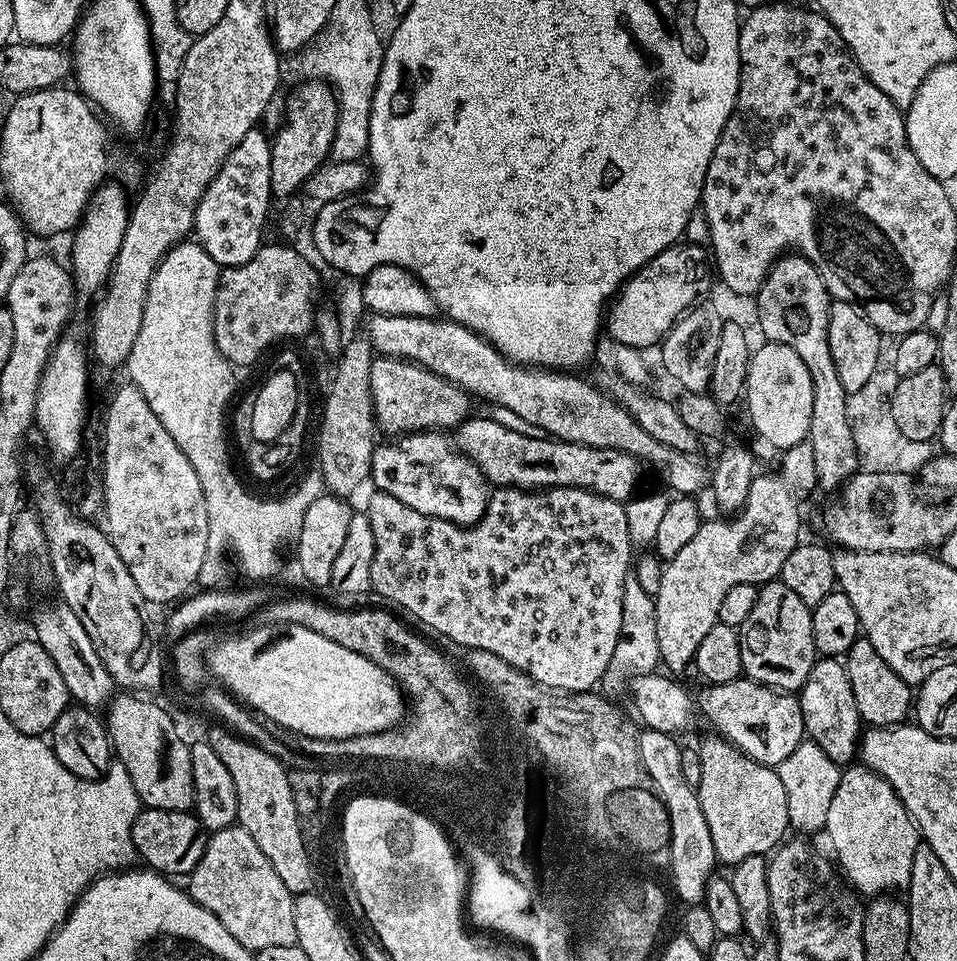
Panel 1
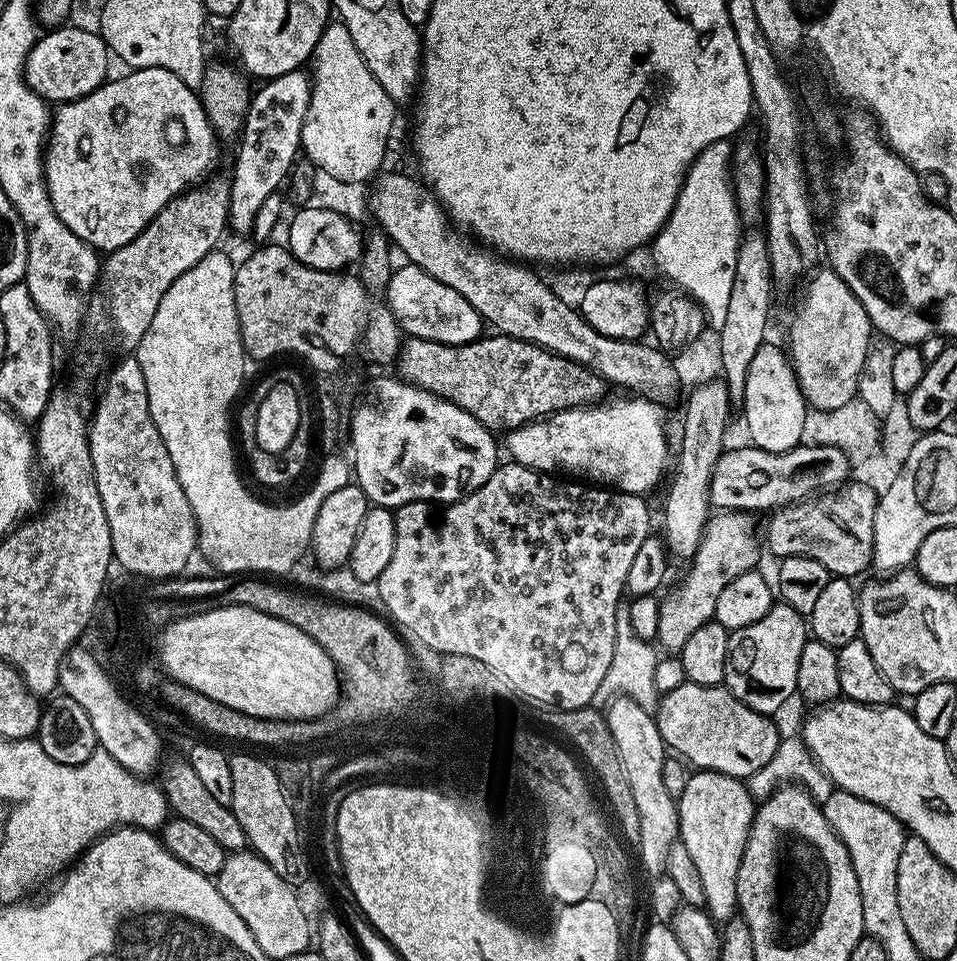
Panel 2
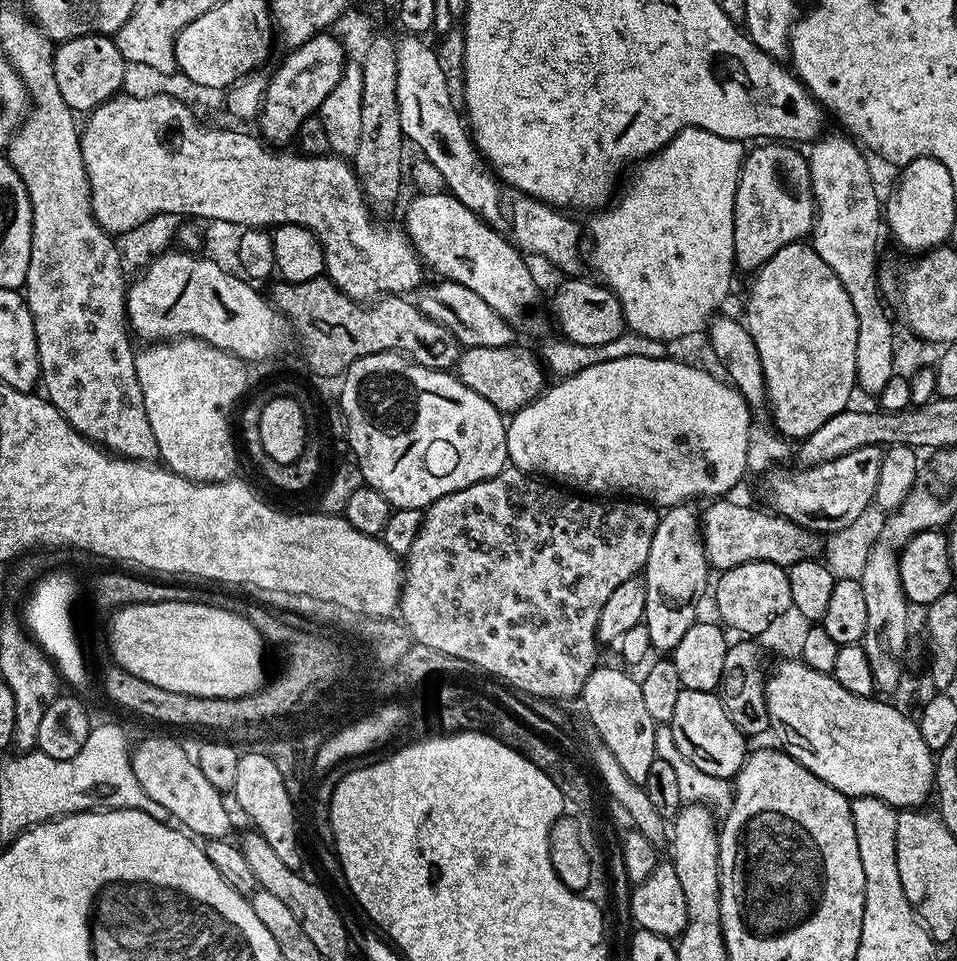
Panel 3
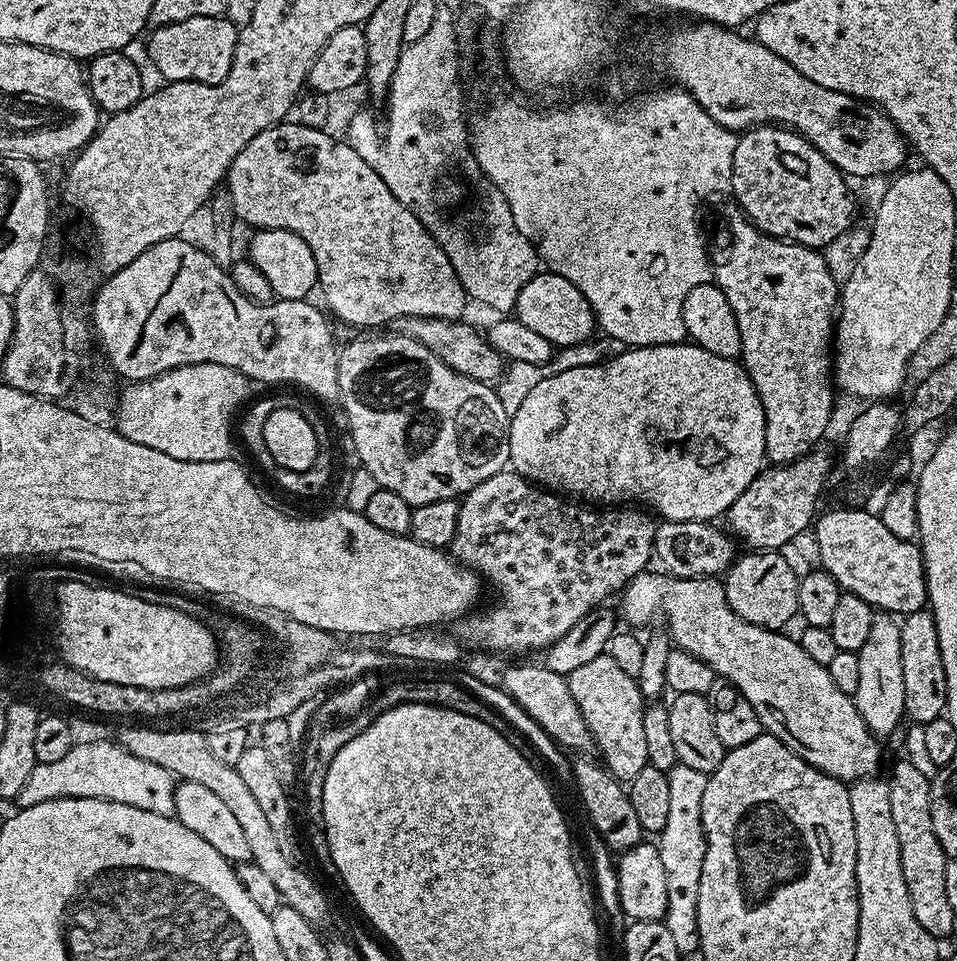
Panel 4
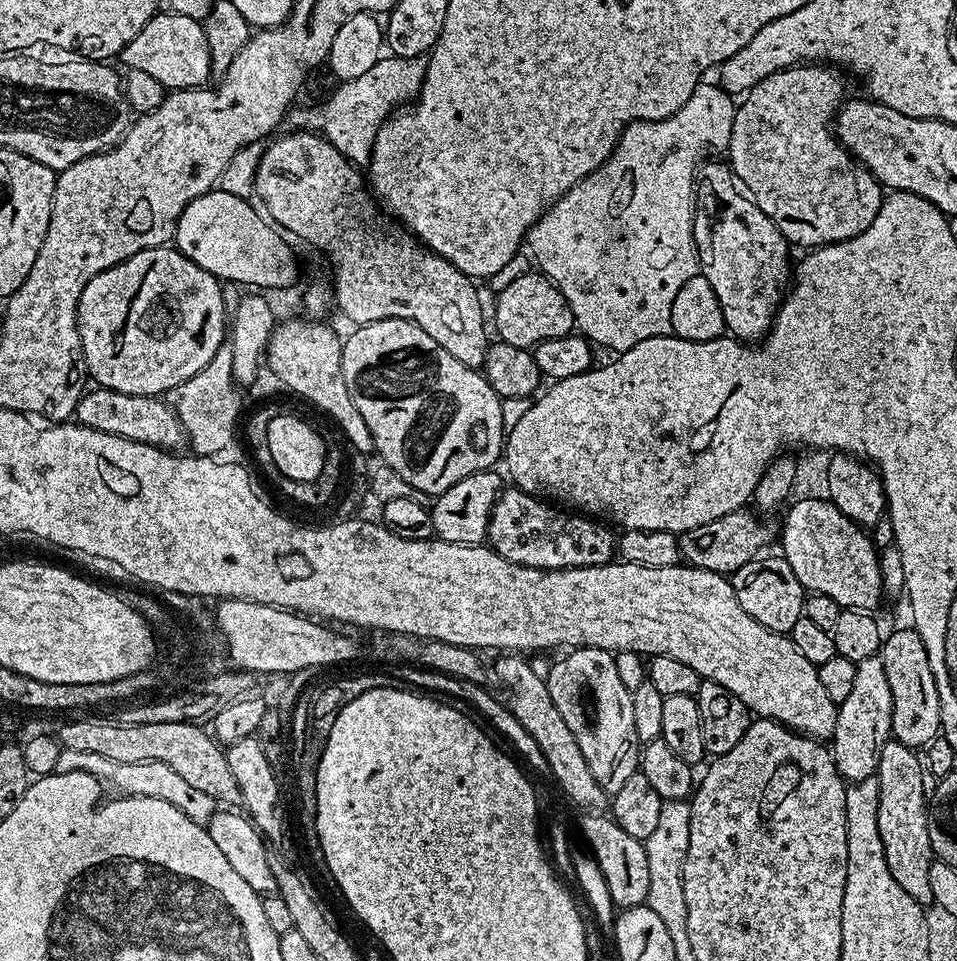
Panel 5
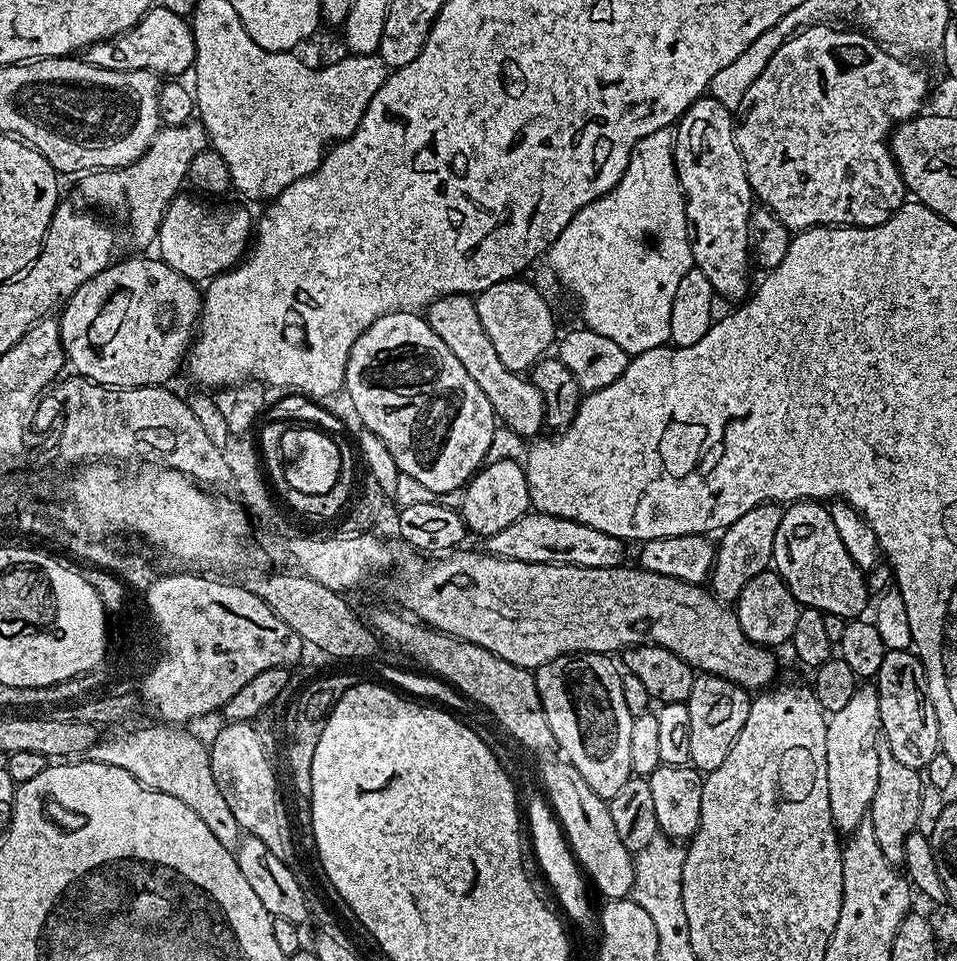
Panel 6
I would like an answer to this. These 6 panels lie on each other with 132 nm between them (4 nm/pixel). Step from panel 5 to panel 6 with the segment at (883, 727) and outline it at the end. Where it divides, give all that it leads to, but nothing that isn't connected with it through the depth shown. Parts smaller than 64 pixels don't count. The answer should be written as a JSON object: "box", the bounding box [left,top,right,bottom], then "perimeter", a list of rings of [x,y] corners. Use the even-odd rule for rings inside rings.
{"box":[826,686,881,834],"perimeter":[[[858,686],[854,690],[854,695],[850,697],[850,702],[846,702],[846,706],[842,706],[842,710],[831,713],[827,717],[828,725],[826,726],[826,782],[830,786],[830,814],[834,818],[837,829],[841,833],[851,834],[856,827],[864,821],[867,817],[868,809],[872,806],[872,799],[874,798],[874,790],[878,786],[878,742],[876,741],[879,736],[881,736],[880,731],[880,711],[878,710],[878,694],[876,693],[875,687],[868,686]]]}

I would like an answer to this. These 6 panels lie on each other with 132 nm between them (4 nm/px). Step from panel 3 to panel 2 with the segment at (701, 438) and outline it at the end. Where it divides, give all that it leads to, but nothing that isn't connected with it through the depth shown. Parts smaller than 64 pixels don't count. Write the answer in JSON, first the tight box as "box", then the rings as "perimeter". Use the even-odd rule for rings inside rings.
{"box":[506,398,668,494],"perimeter":[[[628,398],[632,400],[612,400],[601,402],[591,406],[581,406],[578,408],[567,408],[564,412],[553,412],[551,416],[537,420],[531,424],[525,424],[522,428],[516,428],[514,431],[507,433],[506,440],[508,440],[508,452],[513,461],[517,464],[523,464],[527,468],[534,468],[538,472],[545,474],[559,473],[561,468],[564,473],[572,478],[579,478],[584,482],[595,482],[600,486],[607,486],[609,489],[618,492],[634,492],[637,494],[648,494],[648,491],[659,482],[664,476],[664,468],[660,464],[664,464],[668,460],[668,440],[664,437],[664,424],[660,421],[659,407],[654,406],[653,401],[647,398]]]}

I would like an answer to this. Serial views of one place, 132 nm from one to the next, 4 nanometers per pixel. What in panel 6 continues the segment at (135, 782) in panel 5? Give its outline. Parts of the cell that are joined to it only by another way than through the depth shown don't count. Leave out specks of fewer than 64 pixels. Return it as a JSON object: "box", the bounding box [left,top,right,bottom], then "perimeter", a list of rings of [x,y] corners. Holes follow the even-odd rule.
{"box":[93,722,242,849],"perimeter":[[[163,722],[155,726],[157,728],[140,728],[137,732],[126,733],[124,744],[118,745],[119,738],[112,737],[109,748],[102,747],[102,744],[95,747],[93,759],[97,763],[107,763],[118,766],[118,770],[126,770],[126,774],[150,790],[170,794],[178,798],[178,802],[186,802],[186,806],[190,806],[190,810],[194,810],[194,814],[206,822],[210,834],[214,834],[214,838],[218,838],[224,848],[235,849],[242,839],[242,829],[226,798],[222,798],[218,782],[214,782],[214,770],[210,770],[208,757],[209,745],[191,736],[183,727],[169,726]]]}

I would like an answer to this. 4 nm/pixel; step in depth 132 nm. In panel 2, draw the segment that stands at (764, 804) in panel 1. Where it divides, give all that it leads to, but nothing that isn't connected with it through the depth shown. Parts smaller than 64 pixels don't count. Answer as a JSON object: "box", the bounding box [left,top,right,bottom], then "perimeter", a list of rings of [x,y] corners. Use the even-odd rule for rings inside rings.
{"box":[678,770,757,922],"perimeter":[[[696,770],[689,775],[686,790],[682,790],[678,798],[678,807],[678,840],[686,846],[686,854],[694,858],[698,878],[702,878],[706,911],[714,921],[727,922],[738,912],[738,866],[742,866],[742,854],[746,850],[752,819],[756,817],[757,801],[741,777]]]}

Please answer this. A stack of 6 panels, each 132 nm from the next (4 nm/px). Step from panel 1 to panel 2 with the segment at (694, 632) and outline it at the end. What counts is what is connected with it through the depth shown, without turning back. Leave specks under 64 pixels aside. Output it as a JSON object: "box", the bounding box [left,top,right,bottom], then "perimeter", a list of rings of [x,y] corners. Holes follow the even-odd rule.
{"box":[657,511,762,652],"perimeter":[[[725,511],[715,513],[709,519],[699,548],[689,563],[690,570],[676,592],[676,598],[664,598],[661,601],[657,641],[662,648],[664,646],[668,648],[667,651],[678,652],[695,630],[715,617],[722,590],[734,578],[753,571],[759,565],[762,546],[759,535],[754,532],[754,520],[751,513]]]}

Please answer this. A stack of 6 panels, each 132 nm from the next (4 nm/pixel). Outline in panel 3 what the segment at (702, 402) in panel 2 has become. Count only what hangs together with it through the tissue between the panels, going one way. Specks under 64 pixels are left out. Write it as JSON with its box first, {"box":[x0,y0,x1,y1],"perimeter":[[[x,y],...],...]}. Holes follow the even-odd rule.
{"box":[642,503,710,654],"perimeter":[[[689,503],[672,505],[661,513],[655,528],[642,579],[646,586],[643,623],[648,628],[651,647],[662,654],[671,652],[690,626],[697,623],[698,606],[710,586],[710,565],[705,558],[700,516]]]}

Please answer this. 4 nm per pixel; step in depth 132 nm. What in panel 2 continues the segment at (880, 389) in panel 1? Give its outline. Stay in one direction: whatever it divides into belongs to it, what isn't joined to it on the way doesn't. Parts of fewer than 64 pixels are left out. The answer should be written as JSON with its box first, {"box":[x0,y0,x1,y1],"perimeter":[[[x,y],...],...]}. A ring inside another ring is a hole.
{"box":[800,398,917,490],"perimeter":[[[857,398],[846,402],[846,406],[838,406],[838,410],[809,410],[806,422],[802,422],[800,444],[821,444],[842,450],[855,483],[883,490],[890,486],[890,482],[894,482],[894,478],[898,478],[898,470],[902,470],[910,450],[914,450],[917,435],[908,417],[907,407],[897,407],[881,420],[866,406],[866,402]]]}

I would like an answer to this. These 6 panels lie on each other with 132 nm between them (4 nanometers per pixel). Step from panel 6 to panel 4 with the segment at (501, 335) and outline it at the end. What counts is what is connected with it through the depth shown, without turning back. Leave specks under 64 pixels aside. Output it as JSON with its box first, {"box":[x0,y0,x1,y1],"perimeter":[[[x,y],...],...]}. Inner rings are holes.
{"box":[514,270,598,349],"perimeter":[[[547,270],[537,271],[536,276],[530,278],[526,286],[522,286],[514,316],[522,322],[522,326],[542,334],[542,338],[546,338],[557,349],[592,340],[598,328],[596,315],[592,312],[590,302],[582,298],[582,292],[578,290],[578,286],[566,282],[566,278]]]}

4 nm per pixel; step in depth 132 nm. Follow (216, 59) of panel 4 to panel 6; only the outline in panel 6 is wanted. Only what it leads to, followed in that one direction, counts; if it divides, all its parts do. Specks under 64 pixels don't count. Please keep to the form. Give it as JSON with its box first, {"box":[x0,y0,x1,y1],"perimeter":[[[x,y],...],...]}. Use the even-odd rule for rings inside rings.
{"box":[82,6,196,78],"perimeter":[[[153,6],[130,31],[123,32],[113,40],[103,40],[83,49],[82,58],[88,64],[98,66],[102,70],[146,70],[156,73],[161,78],[180,78],[187,68],[189,71],[196,63],[192,26],[185,17],[162,6]]]}

